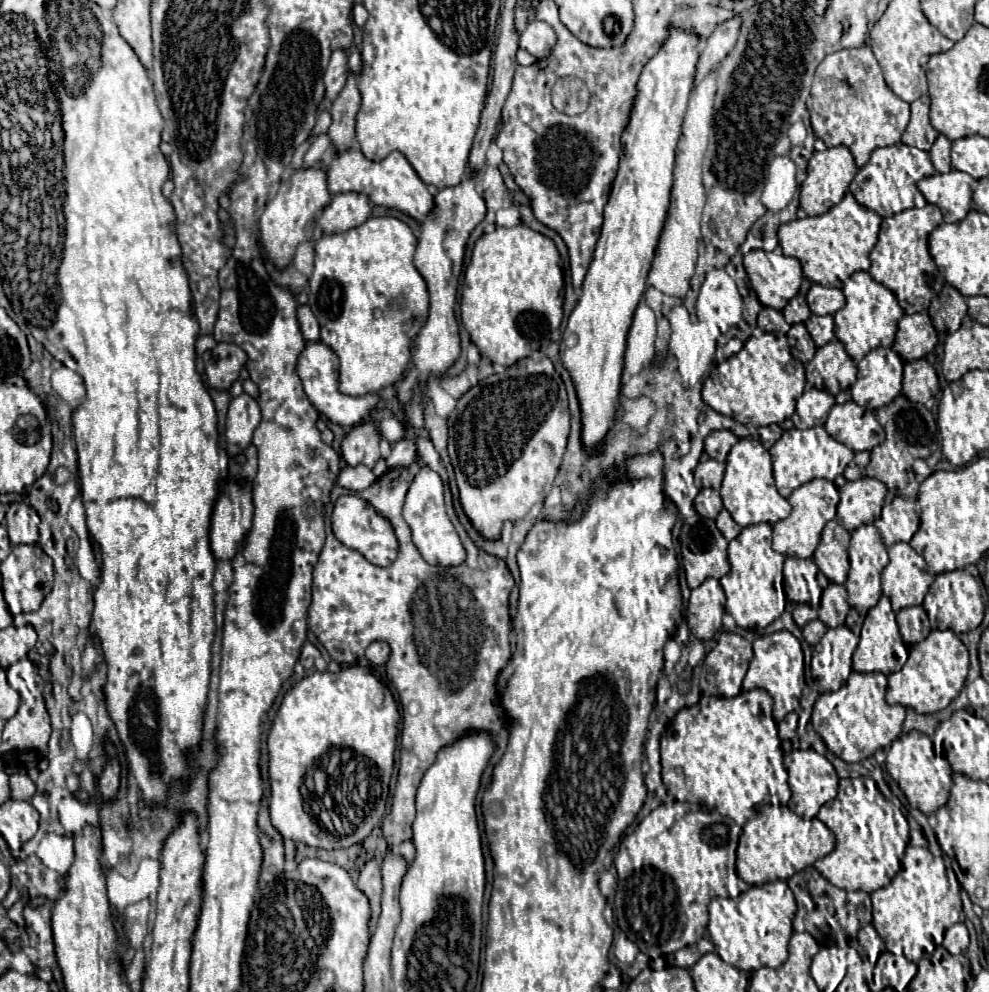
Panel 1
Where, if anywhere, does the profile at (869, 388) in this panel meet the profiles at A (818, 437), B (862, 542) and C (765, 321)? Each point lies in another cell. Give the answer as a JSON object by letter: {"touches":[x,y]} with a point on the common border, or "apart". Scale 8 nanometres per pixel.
{"A":"apart","B":"apart","C":"apart"}

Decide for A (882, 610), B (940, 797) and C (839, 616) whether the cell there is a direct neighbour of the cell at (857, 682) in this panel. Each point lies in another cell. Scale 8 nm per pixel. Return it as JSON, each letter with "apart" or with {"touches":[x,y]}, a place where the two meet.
{"A":{"touches":[871,671]},"B":{"touches":[893,741]},"C":"apart"}

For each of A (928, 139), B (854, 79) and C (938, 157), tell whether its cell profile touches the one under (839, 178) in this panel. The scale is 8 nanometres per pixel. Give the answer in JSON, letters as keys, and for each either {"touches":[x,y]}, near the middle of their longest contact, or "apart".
{"A":"apart","B":{"touches":[849,151]},"C":"apart"}

